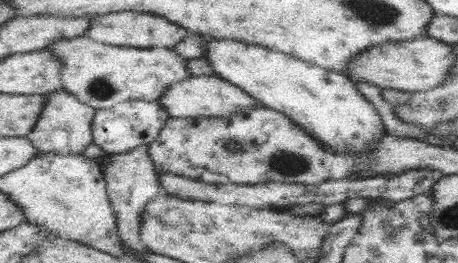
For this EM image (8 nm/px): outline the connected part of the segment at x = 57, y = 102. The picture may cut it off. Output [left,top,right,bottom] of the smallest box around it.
[27,89,97,155]

